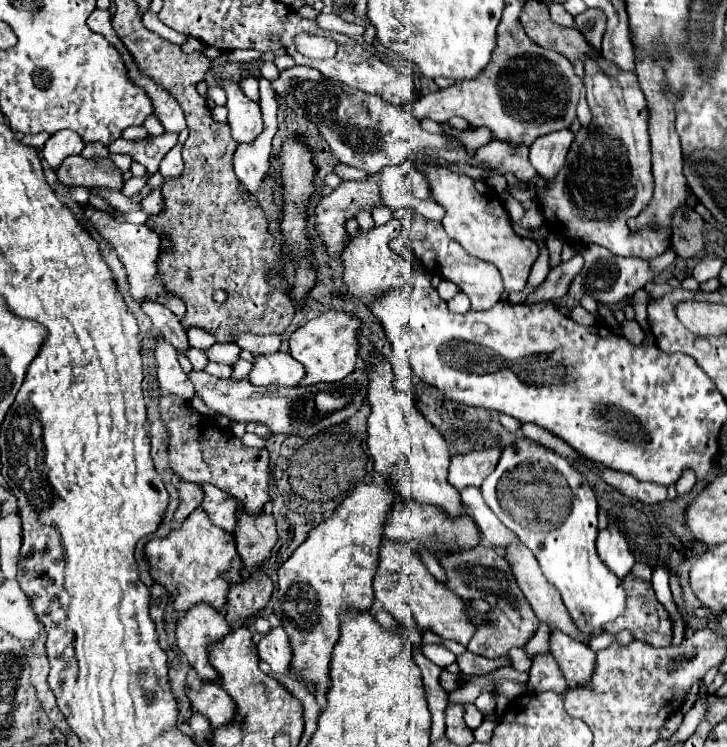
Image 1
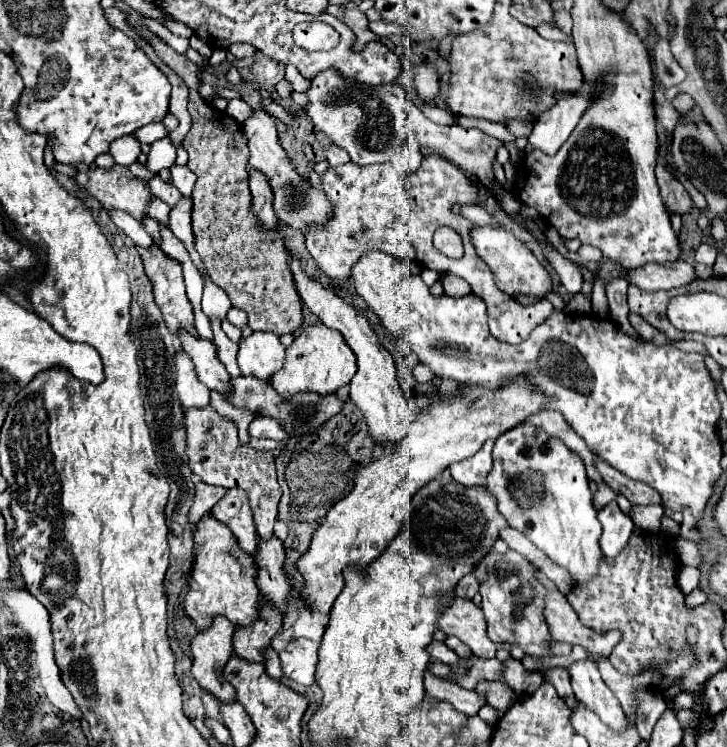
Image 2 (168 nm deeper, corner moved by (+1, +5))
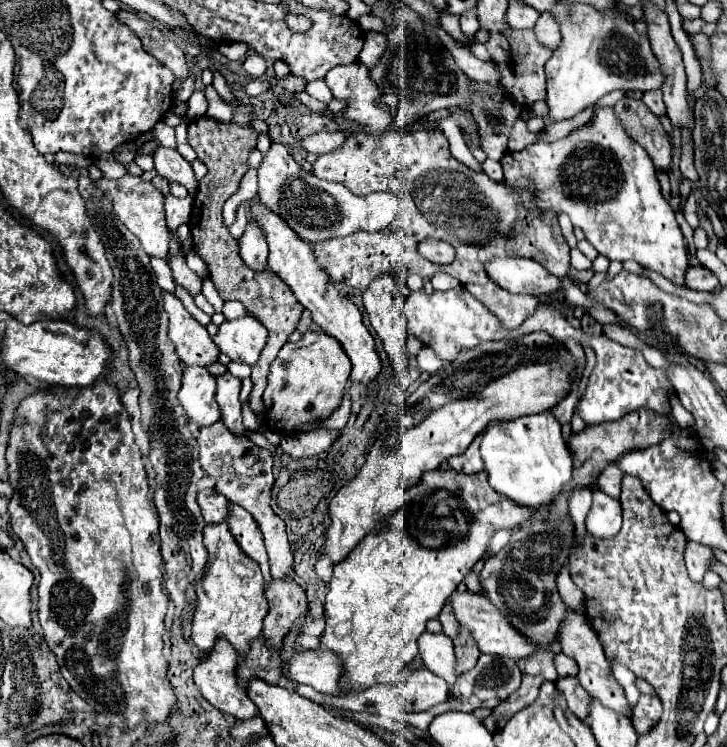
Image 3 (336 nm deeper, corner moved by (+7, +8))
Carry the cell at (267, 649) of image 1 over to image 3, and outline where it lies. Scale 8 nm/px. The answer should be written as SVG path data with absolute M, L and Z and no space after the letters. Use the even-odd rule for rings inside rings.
M325 648L301 650L295 652L293 658L285 664L285 670L295 682L309 684L321 694L339 694L339 678L341 664L339 658Z

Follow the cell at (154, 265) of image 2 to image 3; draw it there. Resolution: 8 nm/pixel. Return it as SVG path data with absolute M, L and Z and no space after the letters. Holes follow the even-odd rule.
M163 292L163 308L169 314L169 340L185 364L207 366L219 358L215 342L207 330L183 308L175 294Z

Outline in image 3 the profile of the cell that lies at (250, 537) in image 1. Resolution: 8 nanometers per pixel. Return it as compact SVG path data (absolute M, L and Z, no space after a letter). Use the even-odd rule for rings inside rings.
M291 576L271 578L265 584L265 598L269 604L269 612L263 620L263 636L273 644L273 648L281 650L281 640L293 626L293 622L307 612L307 598L303 586Z

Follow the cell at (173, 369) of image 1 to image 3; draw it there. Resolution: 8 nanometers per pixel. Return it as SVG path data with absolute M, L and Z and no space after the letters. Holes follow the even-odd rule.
M185 366L179 402L185 408L191 422L197 426L209 426L221 418L215 402L215 380L203 366Z

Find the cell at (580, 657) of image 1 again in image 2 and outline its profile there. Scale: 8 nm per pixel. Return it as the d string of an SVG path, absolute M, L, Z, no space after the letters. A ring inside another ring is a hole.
M591 661L573 663L569 671L579 703L583 703L589 711L595 711L595 715L599 715L599 719L603 719L603 723L607 723L607 727L613 731L625 731L627 715L621 711L619 699L615 699L615 695L603 683L597 665Z

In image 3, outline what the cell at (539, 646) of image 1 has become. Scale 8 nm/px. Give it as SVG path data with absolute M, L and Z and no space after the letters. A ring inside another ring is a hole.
M559 652L555 656L555 668L557 668L559 676L575 676L577 674L577 662L569 660L563 652Z

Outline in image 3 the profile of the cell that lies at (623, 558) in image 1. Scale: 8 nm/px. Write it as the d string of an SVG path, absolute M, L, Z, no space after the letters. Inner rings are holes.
M605 492L593 494L593 506L587 514L587 532L595 538L609 540L621 530L621 504Z

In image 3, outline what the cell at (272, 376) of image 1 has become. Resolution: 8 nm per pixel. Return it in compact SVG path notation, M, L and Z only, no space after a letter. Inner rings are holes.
M245 316L237 320L225 320L219 326L217 336L213 336L213 342L231 360L253 366L267 344L267 336L267 328L259 320Z

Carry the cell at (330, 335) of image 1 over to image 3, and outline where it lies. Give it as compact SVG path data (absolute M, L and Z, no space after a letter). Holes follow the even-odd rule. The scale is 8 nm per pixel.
M309 330L299 342L287 342L269 370L269 384L263 394L265 424L281 434L297 434L303 430L303 424L329 416L343 398L349 372L351 362L343 346L325 332Z

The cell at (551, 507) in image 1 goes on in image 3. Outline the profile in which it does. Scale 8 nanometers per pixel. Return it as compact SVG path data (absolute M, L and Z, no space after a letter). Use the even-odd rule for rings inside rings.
M549 412L521 416L509 420L509 424L491 424L483 432L481 458L491 488L515 504L529 508L533 512L531 520L557 524L557 520L569 516L571 492L563 488L573 480L573 458L561 438L561 424Z

